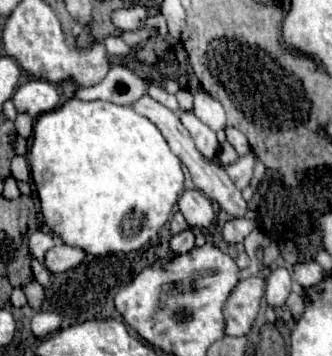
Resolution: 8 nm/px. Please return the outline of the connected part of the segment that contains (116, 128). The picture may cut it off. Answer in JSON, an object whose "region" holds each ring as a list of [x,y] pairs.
{"region":[[[68,99],[54,111],[36,119],[28,153],[32,179],[40,199],[44,223],[64,245],[84,249],[90,255],[130,253],[144,247],[168,221],[168,215],[184,191],[180,159],[170,151],[160,129],[132,107],[108,101]]]}

